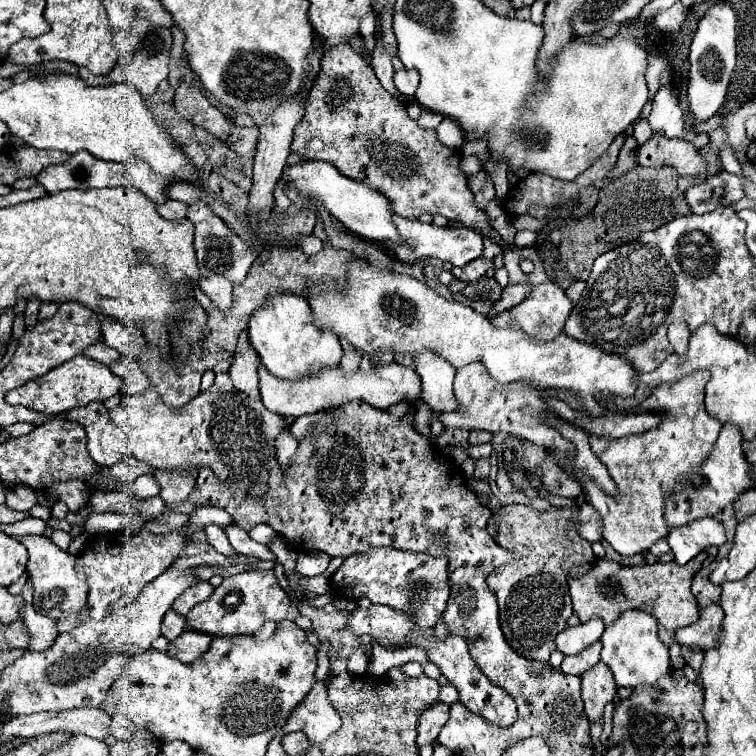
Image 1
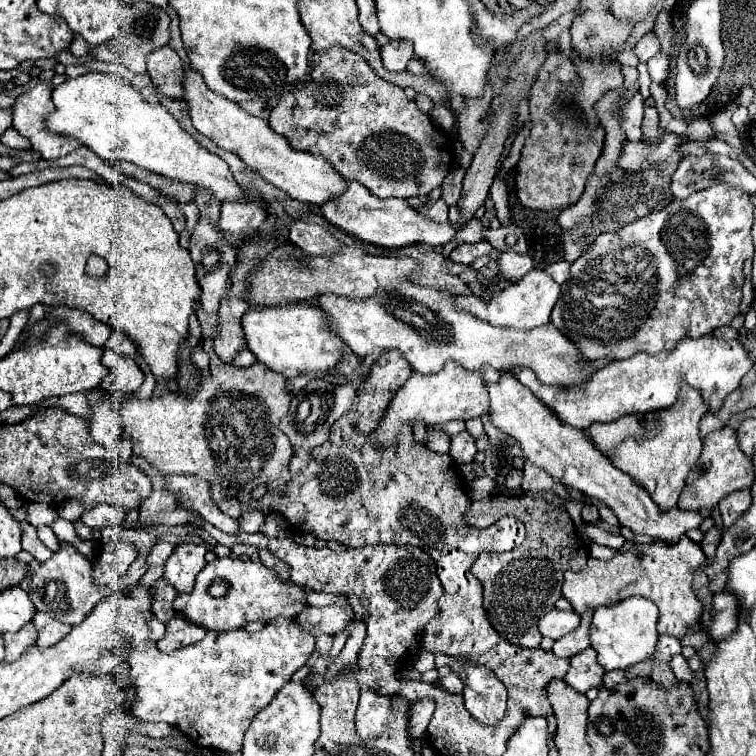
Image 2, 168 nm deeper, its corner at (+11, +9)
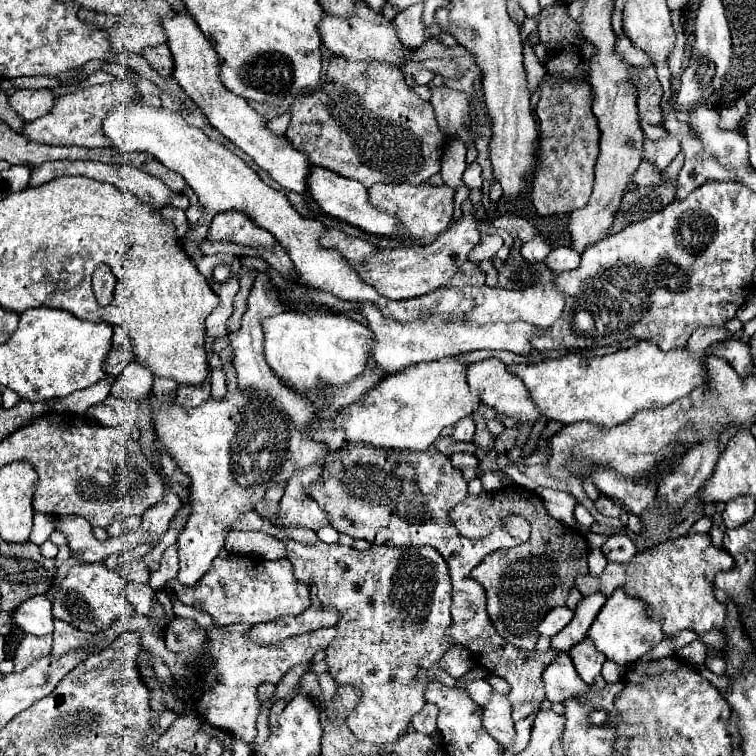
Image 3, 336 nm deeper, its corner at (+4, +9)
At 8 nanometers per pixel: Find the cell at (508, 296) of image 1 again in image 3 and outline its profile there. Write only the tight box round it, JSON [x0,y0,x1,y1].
[520,236,550,262]

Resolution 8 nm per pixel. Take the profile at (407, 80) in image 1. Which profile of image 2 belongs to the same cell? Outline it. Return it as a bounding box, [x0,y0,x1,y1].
[381,42,413,72]

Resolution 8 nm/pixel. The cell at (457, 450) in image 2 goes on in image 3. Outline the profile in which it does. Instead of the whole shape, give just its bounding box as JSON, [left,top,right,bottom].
[452,418,474,442]

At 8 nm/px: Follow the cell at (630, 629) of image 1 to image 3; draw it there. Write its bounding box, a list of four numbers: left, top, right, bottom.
[588,590,664,666]

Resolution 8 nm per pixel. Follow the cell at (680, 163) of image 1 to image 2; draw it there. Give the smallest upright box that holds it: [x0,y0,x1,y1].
[643,98,659,142]

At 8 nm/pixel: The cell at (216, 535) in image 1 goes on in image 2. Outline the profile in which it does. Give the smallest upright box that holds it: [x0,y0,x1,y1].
[201,522,443,740]

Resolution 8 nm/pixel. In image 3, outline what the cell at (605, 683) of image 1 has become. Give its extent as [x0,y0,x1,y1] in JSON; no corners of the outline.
[570,638,606,684]

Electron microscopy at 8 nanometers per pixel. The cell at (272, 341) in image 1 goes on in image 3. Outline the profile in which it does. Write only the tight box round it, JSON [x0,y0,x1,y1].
[262,310,372,394]

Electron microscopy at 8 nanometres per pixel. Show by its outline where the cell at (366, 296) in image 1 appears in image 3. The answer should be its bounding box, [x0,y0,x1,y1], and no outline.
[358,302,542,374]

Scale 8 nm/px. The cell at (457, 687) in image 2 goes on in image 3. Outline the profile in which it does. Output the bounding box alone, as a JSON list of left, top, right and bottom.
[464,678,492,704]

